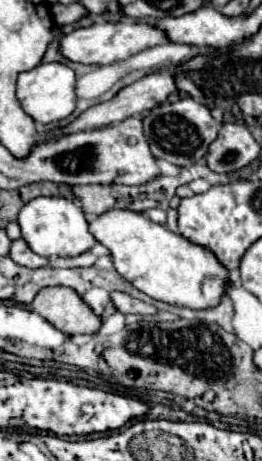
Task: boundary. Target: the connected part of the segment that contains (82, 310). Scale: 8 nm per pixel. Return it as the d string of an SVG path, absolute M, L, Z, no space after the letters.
M45 287L29 307L65 335L93 335L101 327L101 319L69 287Z

